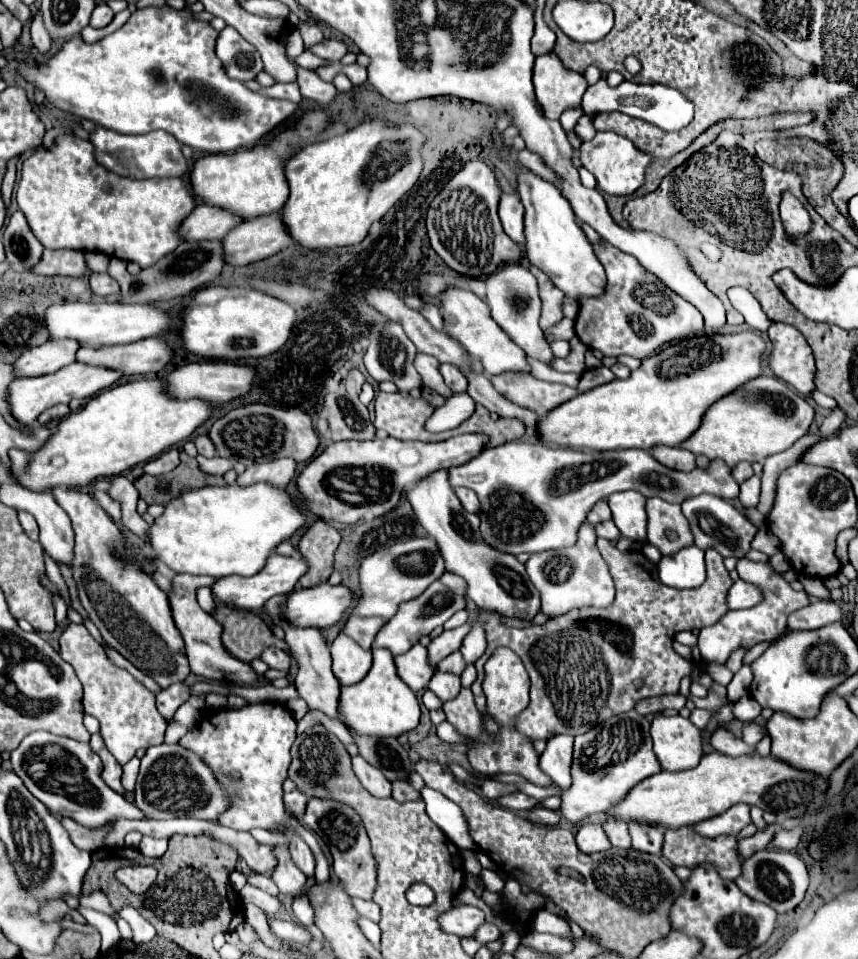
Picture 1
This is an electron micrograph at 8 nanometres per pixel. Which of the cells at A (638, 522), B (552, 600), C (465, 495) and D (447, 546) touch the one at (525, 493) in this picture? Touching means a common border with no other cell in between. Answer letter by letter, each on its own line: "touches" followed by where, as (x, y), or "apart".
A: touches (627, 490)
B: touches (562, 547)
C: touches (474, 492)
D: touches (490, 545)

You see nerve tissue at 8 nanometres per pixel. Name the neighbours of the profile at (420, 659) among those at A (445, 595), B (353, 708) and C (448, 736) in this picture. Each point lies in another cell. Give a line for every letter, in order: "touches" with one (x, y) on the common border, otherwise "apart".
A: touches (407, 650)
B: touches (400, 676)
C: apart

